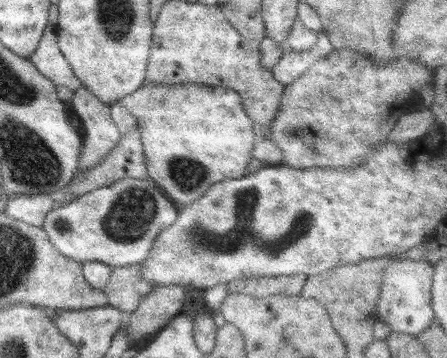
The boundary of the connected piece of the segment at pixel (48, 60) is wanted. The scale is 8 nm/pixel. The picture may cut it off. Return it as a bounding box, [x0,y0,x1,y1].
[28,23,83,92]

